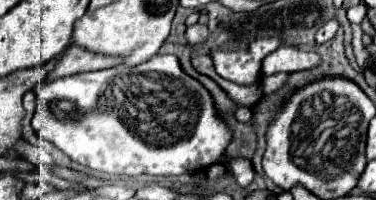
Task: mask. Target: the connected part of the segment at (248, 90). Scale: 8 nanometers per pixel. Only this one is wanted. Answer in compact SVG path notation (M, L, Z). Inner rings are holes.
M222 80L218 84L228 92L228 96L232 100L236 100L242 106L252 106L262 96L262 86L260 84L254 84L254 86L252 84L244 84L244 86L240 86L240 84L230 82L230 80Z

